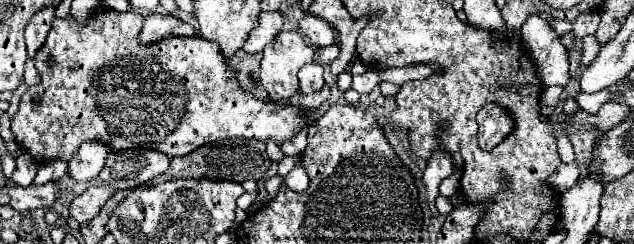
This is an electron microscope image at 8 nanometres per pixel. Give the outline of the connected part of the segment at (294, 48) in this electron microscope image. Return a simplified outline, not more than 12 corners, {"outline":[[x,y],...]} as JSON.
{"outline":[[280,32],[266,48],[260,82],[270,102],[298,92],[298,70],[314,48]]}

